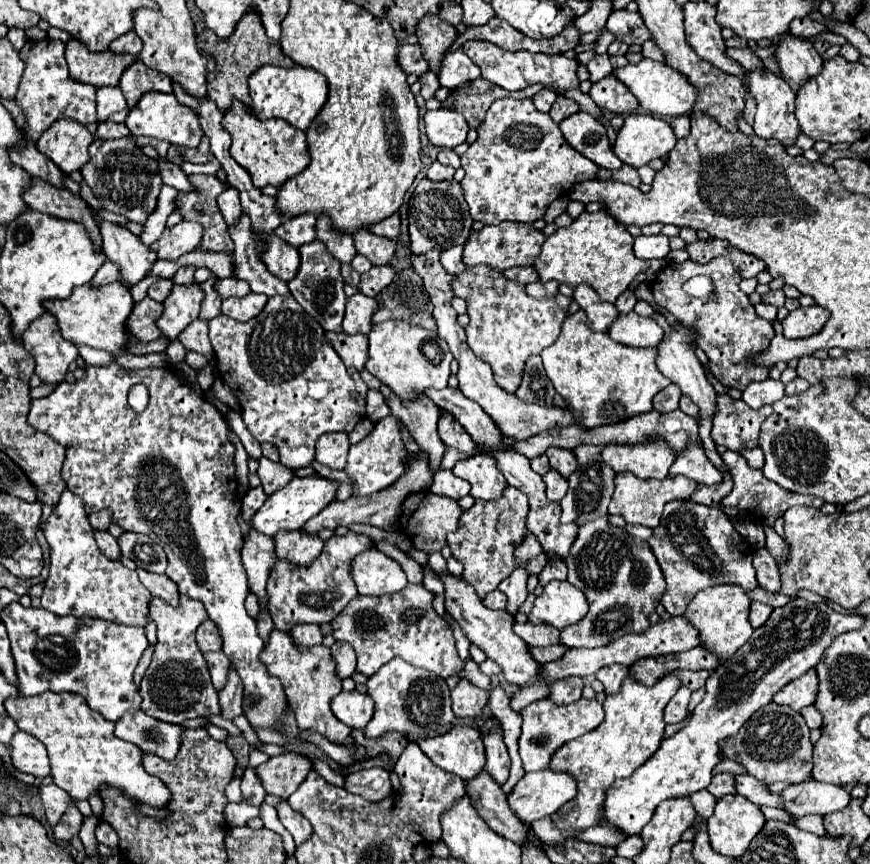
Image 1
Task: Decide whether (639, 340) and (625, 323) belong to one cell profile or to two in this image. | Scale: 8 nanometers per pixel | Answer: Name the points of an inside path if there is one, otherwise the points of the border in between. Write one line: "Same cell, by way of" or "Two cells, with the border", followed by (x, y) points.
Same cell, by way of (634, 332)

